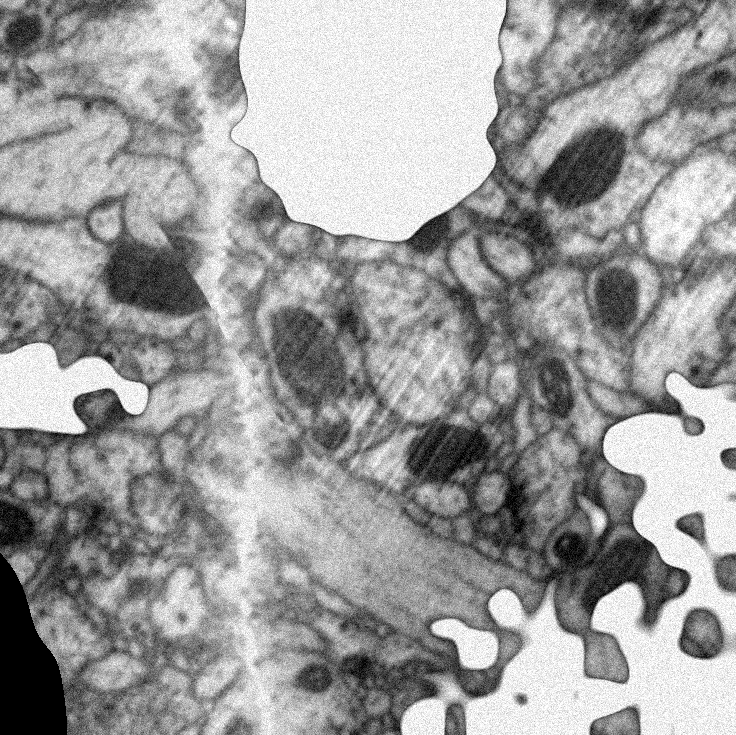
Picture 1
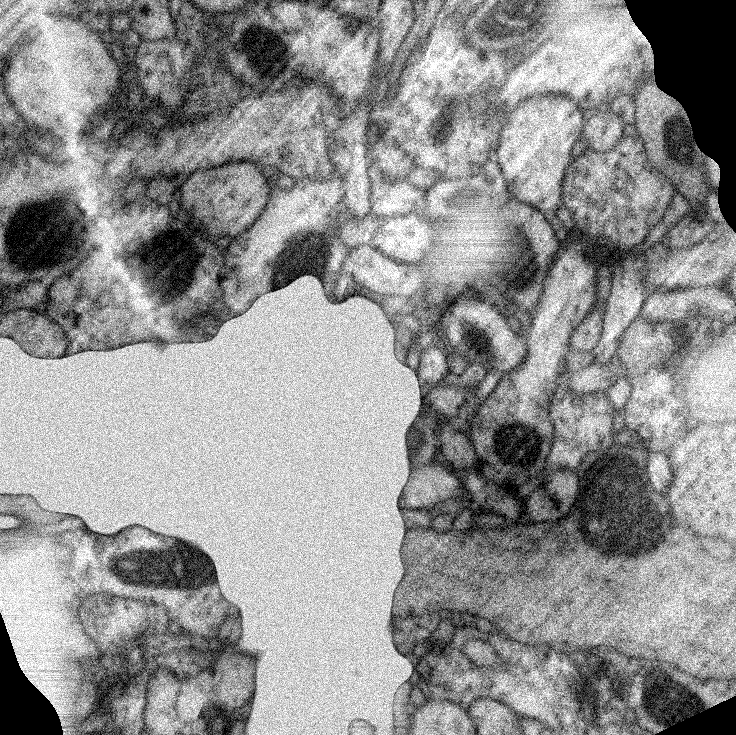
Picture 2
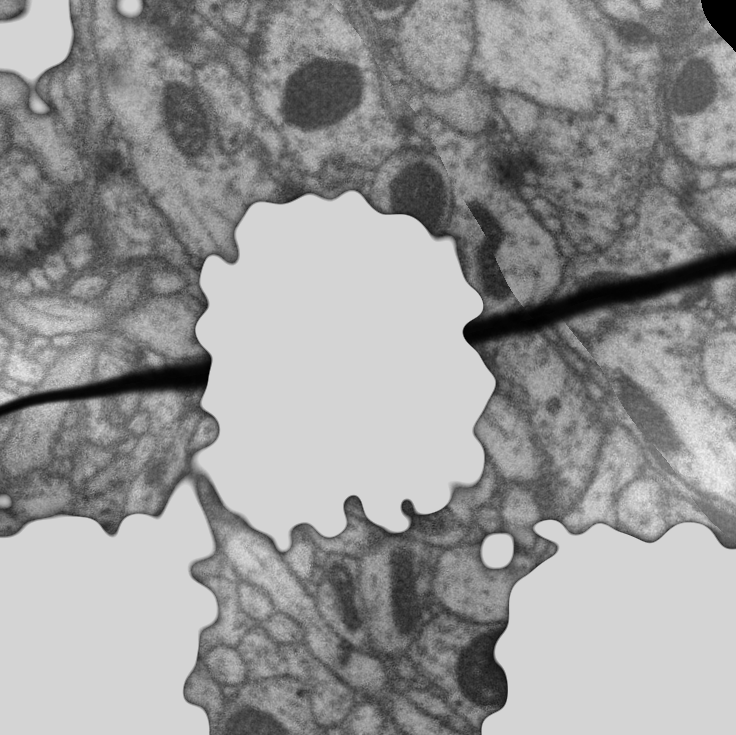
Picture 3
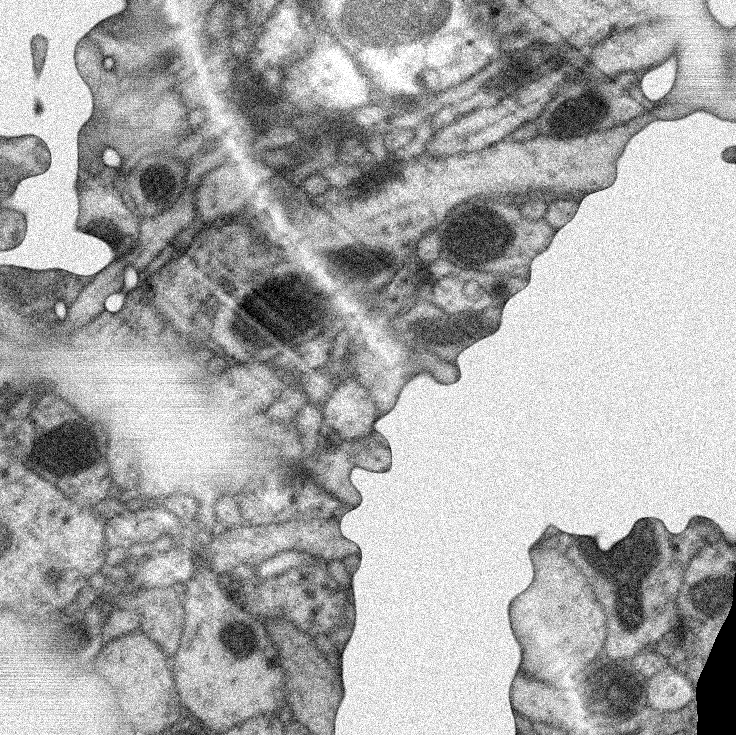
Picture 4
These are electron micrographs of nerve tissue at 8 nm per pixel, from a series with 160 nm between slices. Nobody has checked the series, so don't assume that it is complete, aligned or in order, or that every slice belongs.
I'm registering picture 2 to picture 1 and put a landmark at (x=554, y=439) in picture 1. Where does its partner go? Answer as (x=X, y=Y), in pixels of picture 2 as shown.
(x=505, y=392)

